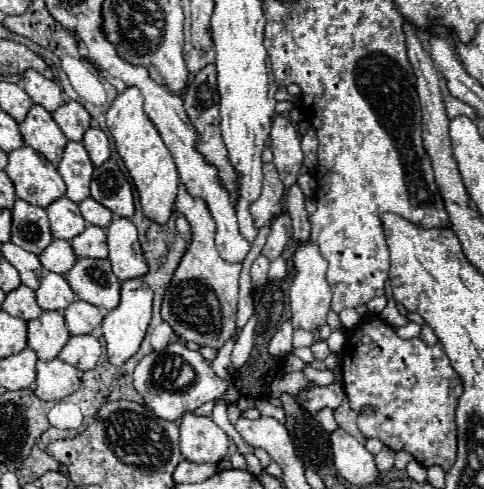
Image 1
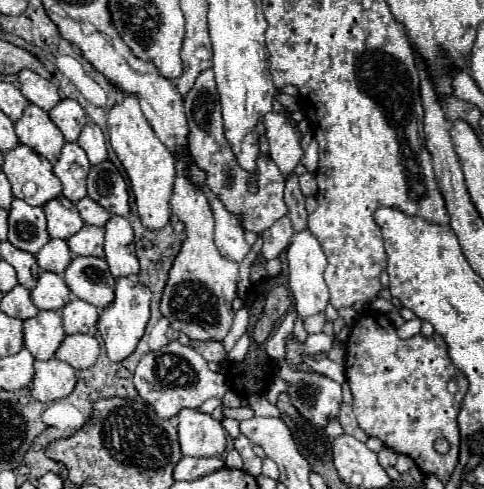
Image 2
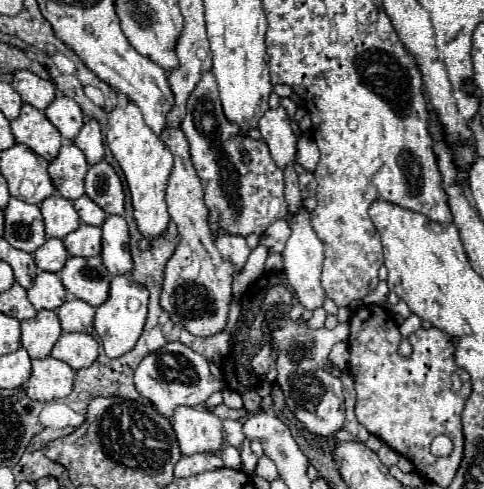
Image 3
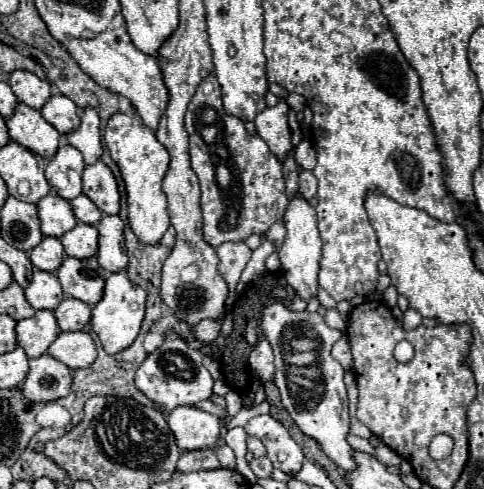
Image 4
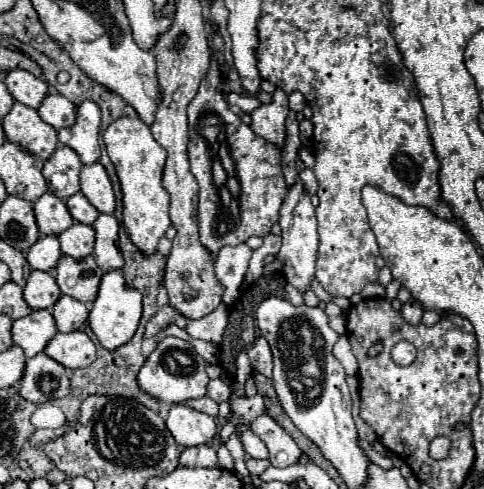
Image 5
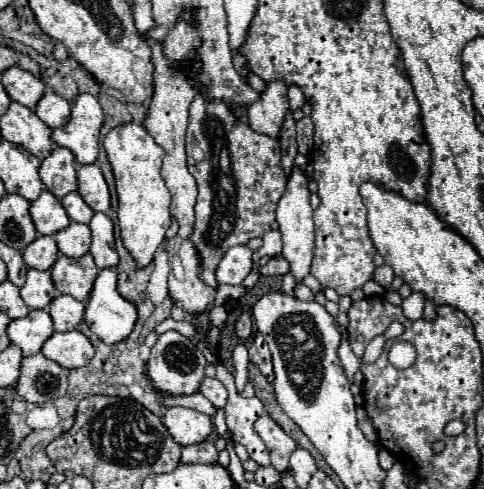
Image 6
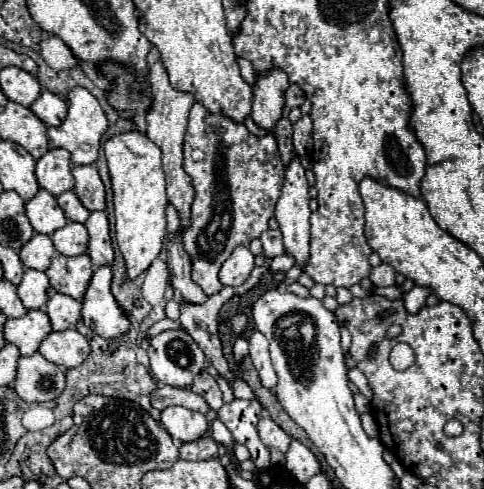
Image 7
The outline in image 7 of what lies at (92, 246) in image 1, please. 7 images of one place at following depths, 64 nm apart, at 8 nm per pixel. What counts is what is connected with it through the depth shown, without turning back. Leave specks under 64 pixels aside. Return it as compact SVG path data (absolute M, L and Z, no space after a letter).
M68 222L64 228L56 230L52 236L54 248L64 256L80 256L86 252L88 246L88 232L84 224Z

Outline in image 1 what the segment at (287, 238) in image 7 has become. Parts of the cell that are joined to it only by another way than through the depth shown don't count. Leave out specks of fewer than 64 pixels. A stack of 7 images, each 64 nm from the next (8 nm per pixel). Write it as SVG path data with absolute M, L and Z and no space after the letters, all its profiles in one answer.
M306 240L300 242L294 250L292 256L294 262L294 278L290 284L290 308L292 308L292 324L294 328L304 328L304 330L314 330L318 326L326 324L326 312L330 310L330 300L332 300L332 290L326 282L326 268L328 262L320 254L316 242Z

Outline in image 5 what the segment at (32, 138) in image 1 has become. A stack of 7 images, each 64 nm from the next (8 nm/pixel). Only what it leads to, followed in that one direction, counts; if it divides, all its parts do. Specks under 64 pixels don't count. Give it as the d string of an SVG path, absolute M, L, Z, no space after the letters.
M14 102L12 110L2 118L2 128L10 142L40 156L42 160L48 160L58 146L56 130L46 124L34 108L20 102Z

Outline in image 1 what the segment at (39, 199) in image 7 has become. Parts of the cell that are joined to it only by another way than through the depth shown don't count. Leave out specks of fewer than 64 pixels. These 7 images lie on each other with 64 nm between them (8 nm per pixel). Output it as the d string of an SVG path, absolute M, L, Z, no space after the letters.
M66 196L54 200L46 208L46 212L50 218L50 230L52 230L54 238L72 240L74 236L78 236L86 228L86 222L78 210L78 204Z

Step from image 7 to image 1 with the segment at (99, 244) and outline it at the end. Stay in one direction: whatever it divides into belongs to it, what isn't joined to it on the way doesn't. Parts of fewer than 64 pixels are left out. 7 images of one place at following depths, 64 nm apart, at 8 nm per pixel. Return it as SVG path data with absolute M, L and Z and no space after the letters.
M114 218L106 228L106 234L112 272L120 280L144 276L144 272L148 272L148 266L144 264L144 256L138 244L136 226L128 218Z

